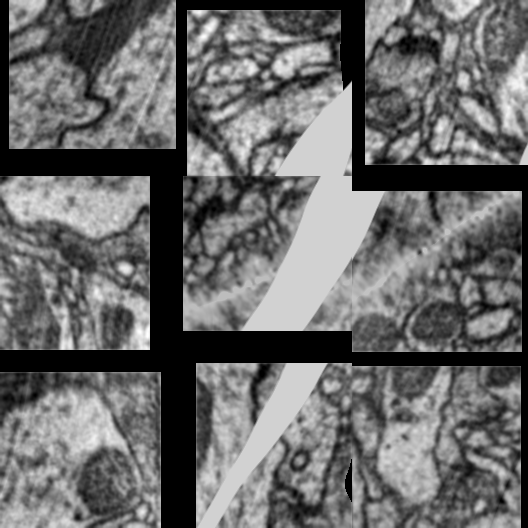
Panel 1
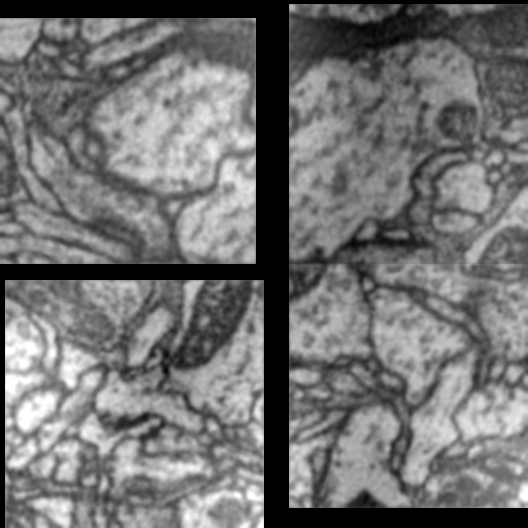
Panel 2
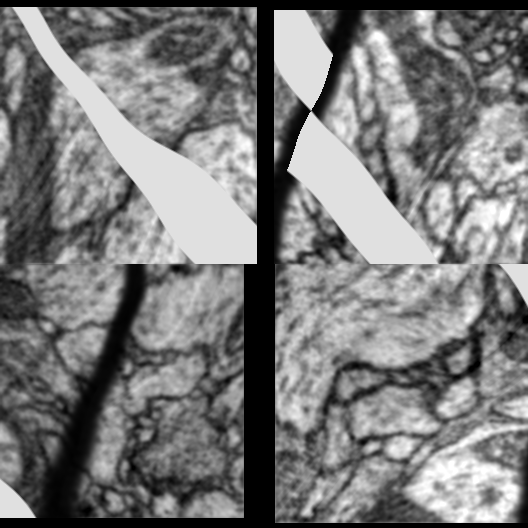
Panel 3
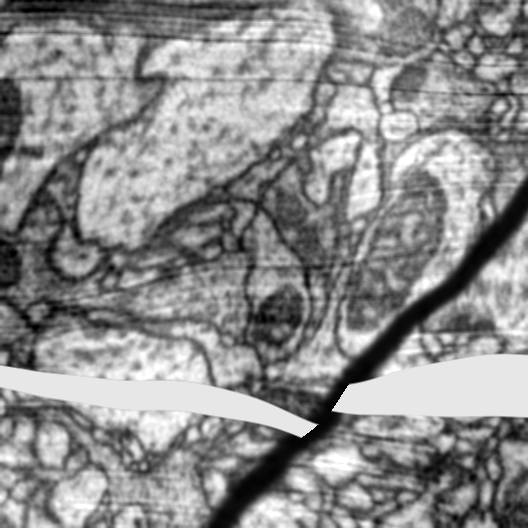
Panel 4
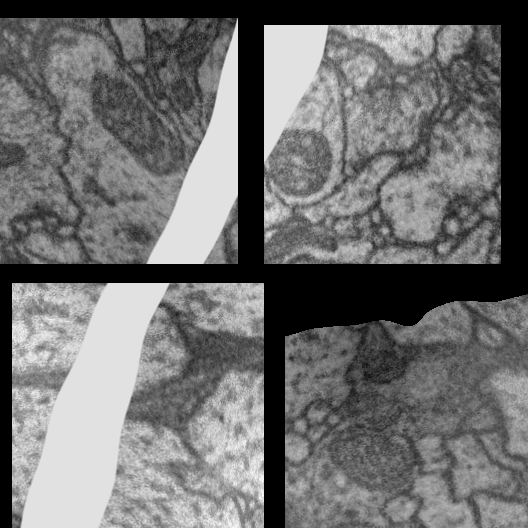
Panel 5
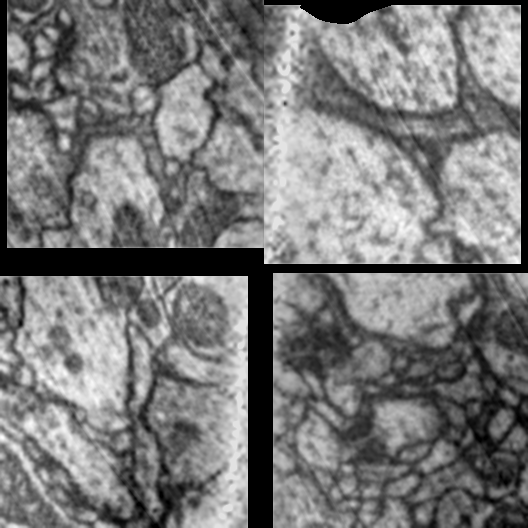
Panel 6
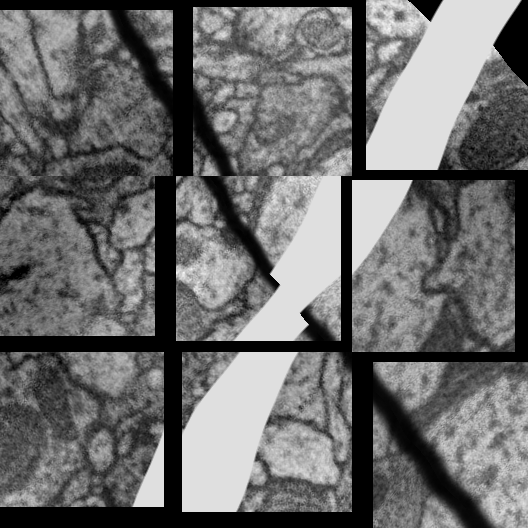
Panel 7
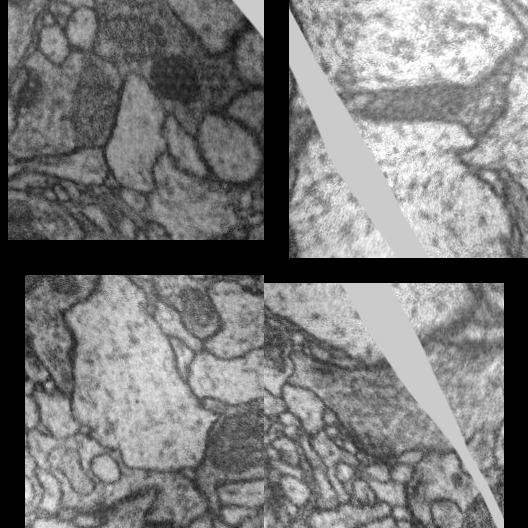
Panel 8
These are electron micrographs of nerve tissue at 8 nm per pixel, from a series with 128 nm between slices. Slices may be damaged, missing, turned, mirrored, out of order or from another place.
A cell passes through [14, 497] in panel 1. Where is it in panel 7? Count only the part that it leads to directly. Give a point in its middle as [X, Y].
[356, 322]

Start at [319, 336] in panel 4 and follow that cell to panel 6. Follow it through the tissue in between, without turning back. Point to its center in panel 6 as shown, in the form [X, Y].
[148, 313]

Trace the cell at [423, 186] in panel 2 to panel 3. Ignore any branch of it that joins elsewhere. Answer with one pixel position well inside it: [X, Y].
[351, 382]

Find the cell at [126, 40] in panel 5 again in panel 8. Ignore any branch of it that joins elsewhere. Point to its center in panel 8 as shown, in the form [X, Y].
[138, 135]

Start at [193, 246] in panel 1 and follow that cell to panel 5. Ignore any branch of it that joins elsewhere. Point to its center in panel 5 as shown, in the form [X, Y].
[342, 227]

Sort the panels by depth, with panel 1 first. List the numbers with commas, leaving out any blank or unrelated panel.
1, 2, 3, 4, 5, 6, 7, 8

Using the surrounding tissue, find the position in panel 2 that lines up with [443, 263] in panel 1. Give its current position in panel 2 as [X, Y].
[246, 461]

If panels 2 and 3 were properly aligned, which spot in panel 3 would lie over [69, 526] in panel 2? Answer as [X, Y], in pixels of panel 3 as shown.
[484, 32]

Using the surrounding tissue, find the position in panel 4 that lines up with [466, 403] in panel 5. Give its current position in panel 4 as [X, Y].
[327, 47]

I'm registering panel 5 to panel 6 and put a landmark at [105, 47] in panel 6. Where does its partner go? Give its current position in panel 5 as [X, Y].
[321, 496]

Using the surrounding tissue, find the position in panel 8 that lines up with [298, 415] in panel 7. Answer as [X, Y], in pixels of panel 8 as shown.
[159, 181]

